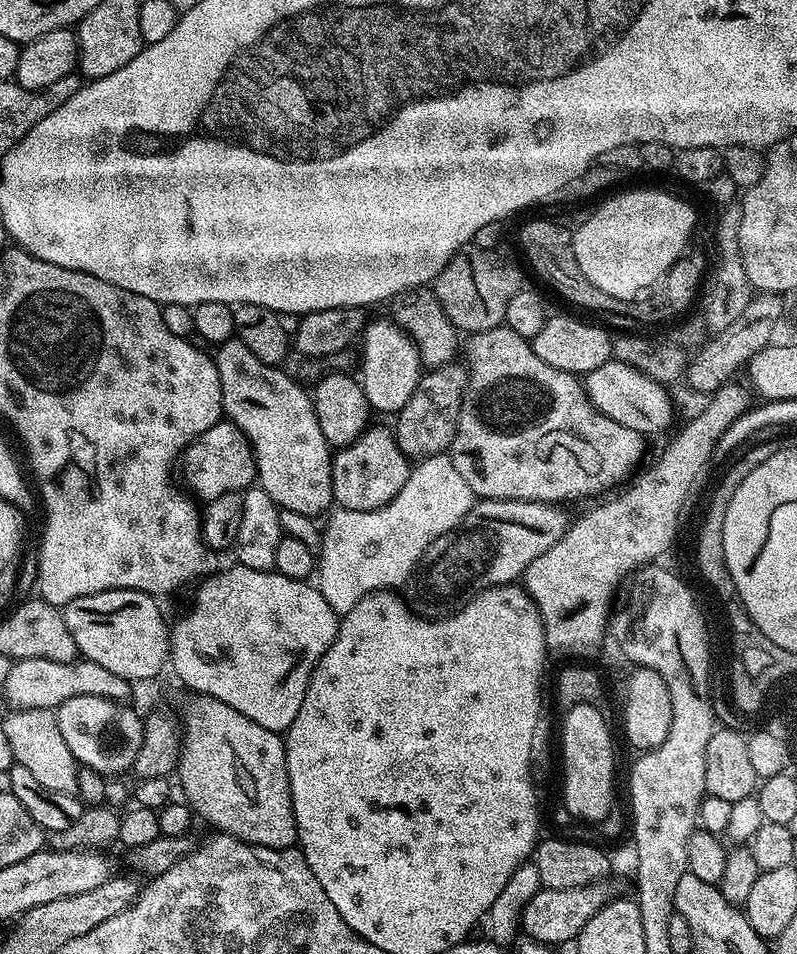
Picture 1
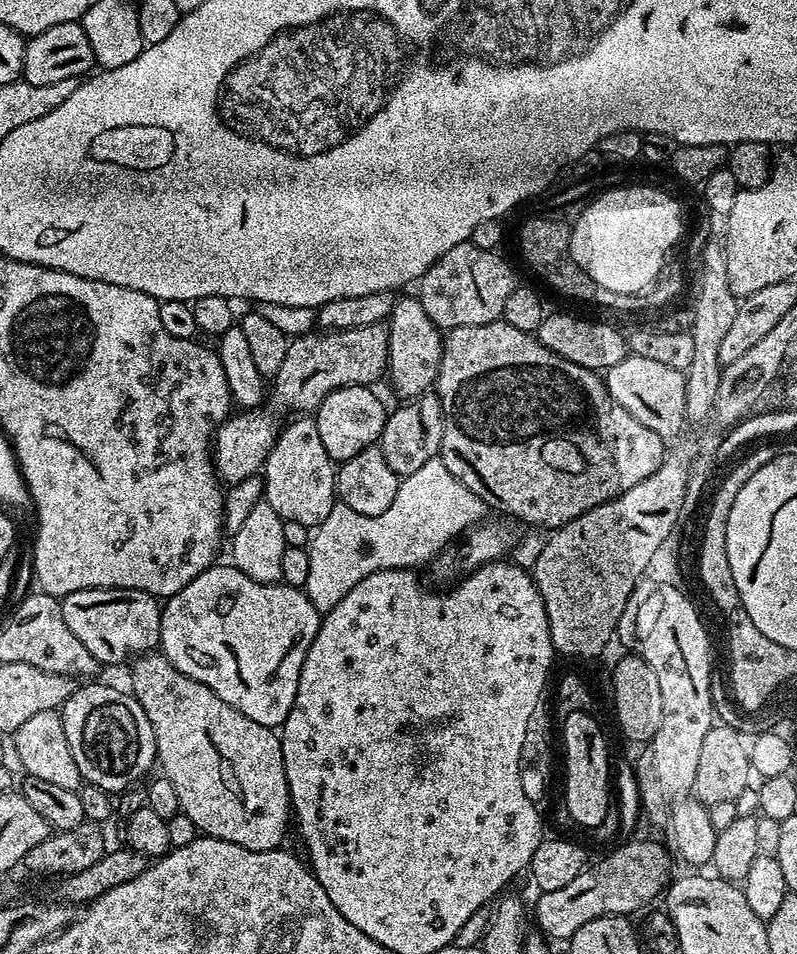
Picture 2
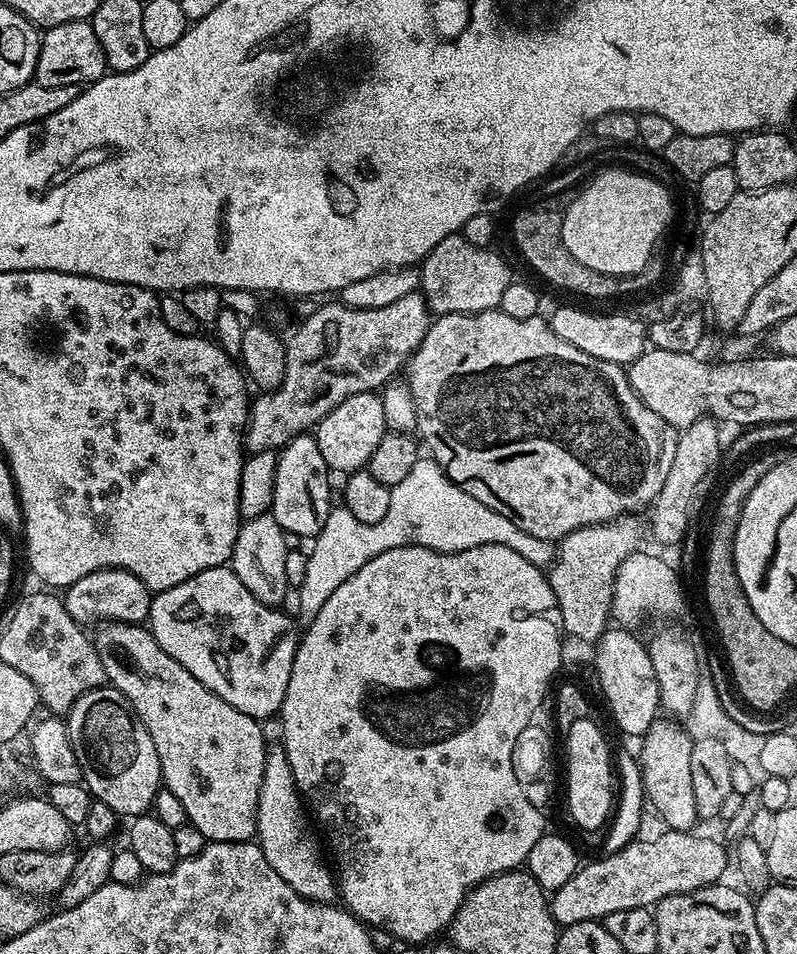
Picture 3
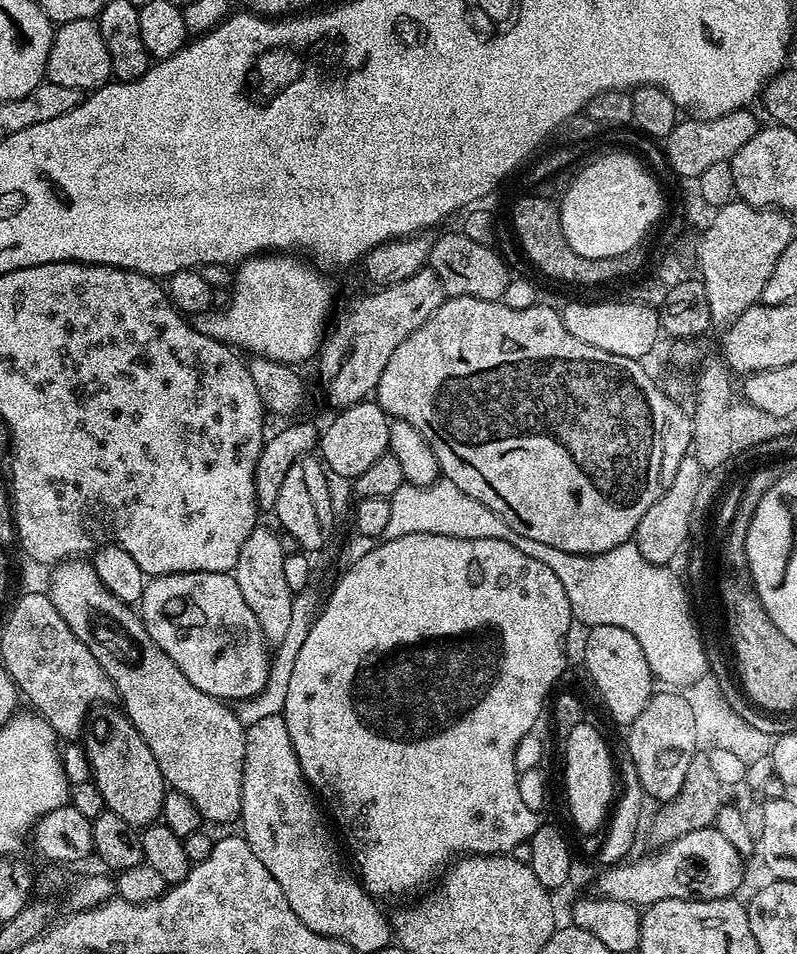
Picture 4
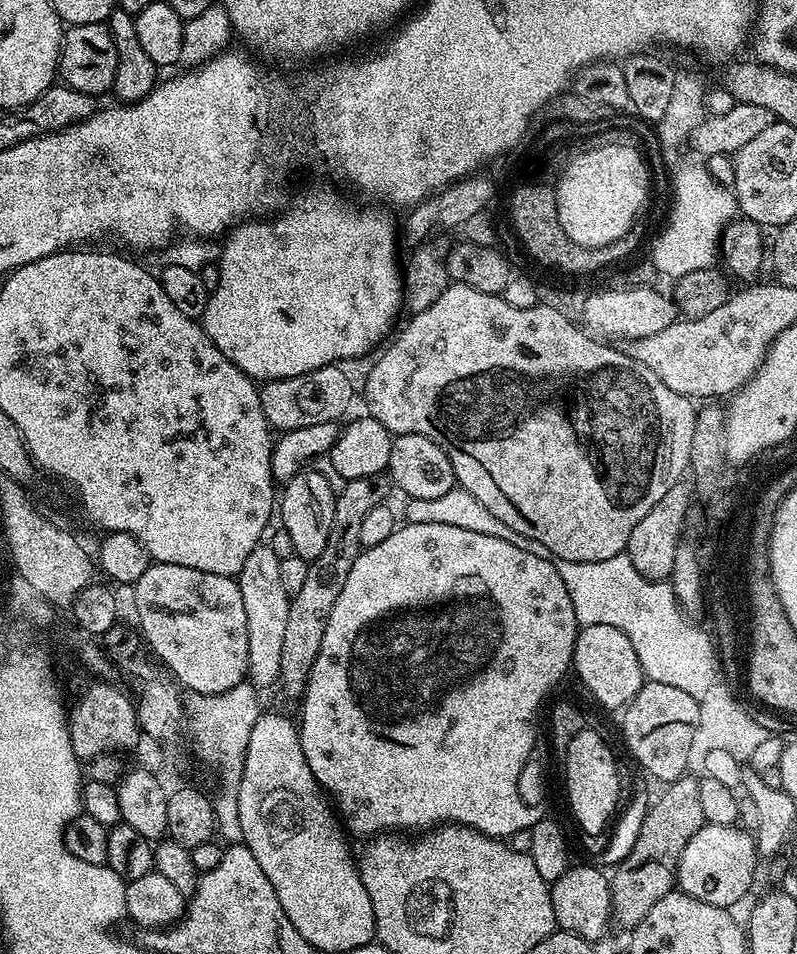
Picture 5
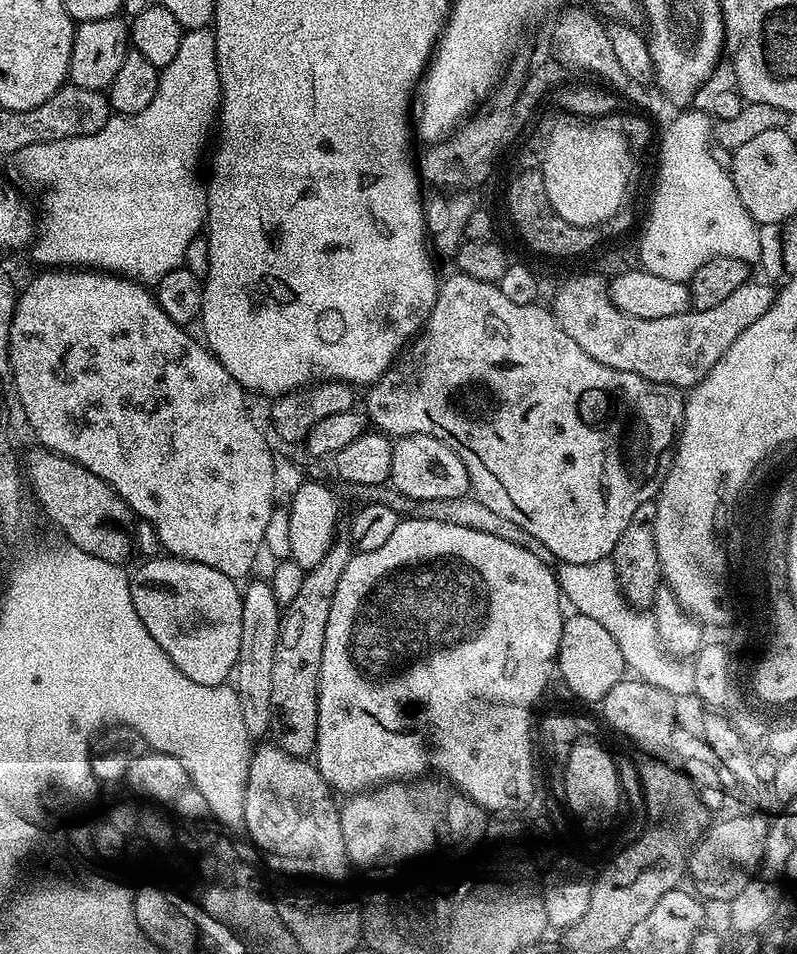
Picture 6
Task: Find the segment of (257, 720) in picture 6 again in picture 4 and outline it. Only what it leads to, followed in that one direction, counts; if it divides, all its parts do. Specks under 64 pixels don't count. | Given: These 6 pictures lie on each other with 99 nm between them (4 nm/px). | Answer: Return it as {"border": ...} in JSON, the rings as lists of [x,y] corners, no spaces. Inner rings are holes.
{"border":[[[258,526],[242,545],[234,569],[238,590],[242,590],[242,598],[246,598],[246,606],[250,606],[250,610],[254,610],[254,618],[258,618],[261,634],[272,646],[283,644],[286,638],[294,595],[290,586],[286,586],[286,569],[282,566],[285,556],[279,542],[280,535],[279,531],[271,532],[264,526]]]}

